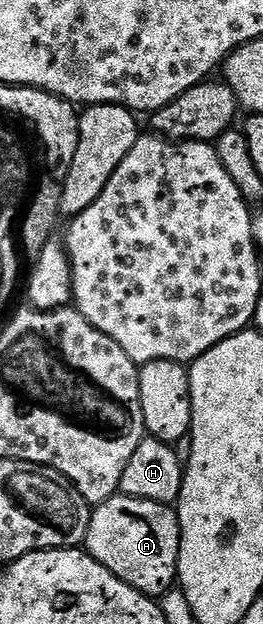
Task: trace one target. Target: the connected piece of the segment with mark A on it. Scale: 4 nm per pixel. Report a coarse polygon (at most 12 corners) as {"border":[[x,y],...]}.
{"border":[[117,495],[92,510],[83,548],[122,583],[173,588],[172,505]]}

